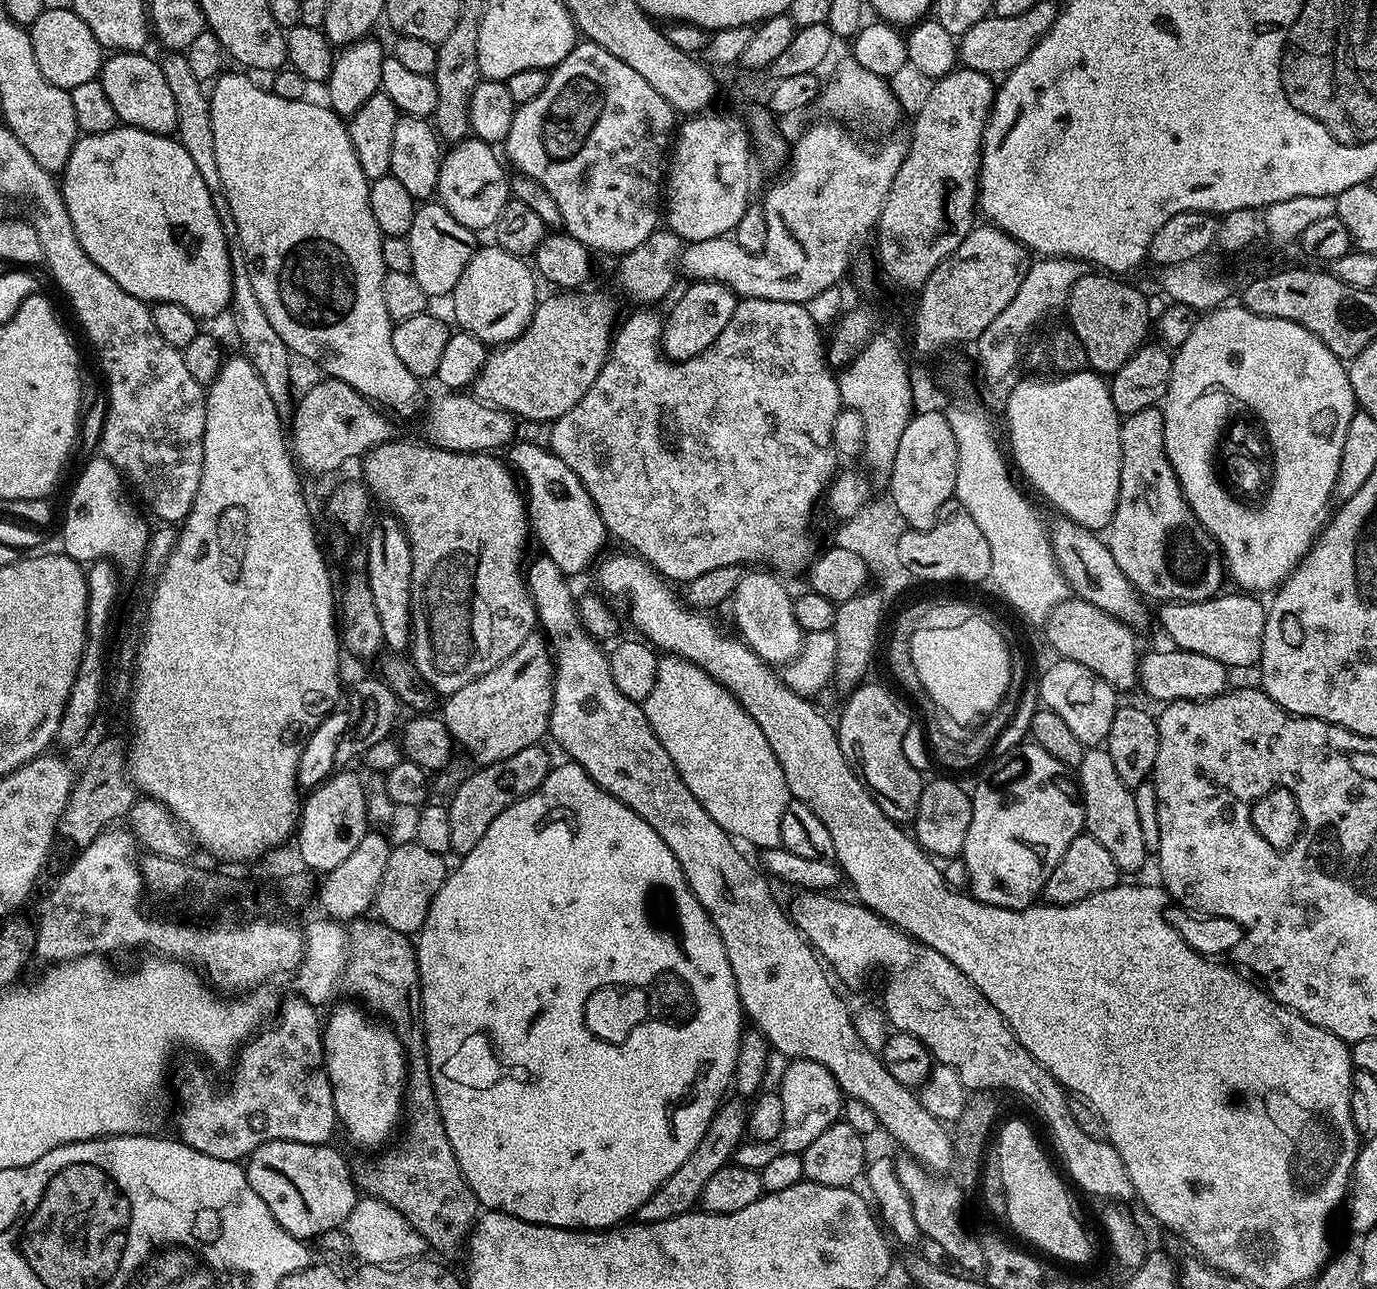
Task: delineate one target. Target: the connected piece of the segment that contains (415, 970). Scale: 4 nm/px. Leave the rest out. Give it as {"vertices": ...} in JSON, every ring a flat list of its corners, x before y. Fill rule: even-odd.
{"vertices":[[359,918,351,921,347,925,346,935,348,937,348,959,344,965,344,975,343,979,348,980,348,988,352,992,357,992,364,1000,370,1000,374,1002,385,1021,394,1029,397,1036,404,1041,407,1051,410,1053,408,1056,408,1078,406,1081,406,1128,408,1124,408,1133,404,1137,401,1135,399,1139,395,1141,391,1146,385,1147,383,1151,379,1153,380,1156,376,1160,376,1164,360,1164,354,1168,354,1179,356,1182,357,1189,361,1193,367,1194,369,1196,376,1196,382,1202,386,1202,390,1206,394,1206,394,1210,398,1210,401,1214,408,1219,410,1224,414,1226,414,1230,418,1230,418,1234,422,1234,422,1238,427,1242,429,1249,433,1253,439,1254,441,1257,452,1256,456,1251,463,1249,465,1247,466,1241,468,1239,468,1233,472,1230,472,1225,476,1223,478,1219,478,1213,481,1211,482,1205,479,1200,477,1200,474,1190,470,1190,470,1186,466,1182,466,1178,462,1174,462,1170,458,1166,458,1158,454,1154,454,1150,450,1146,450,1138,446,1138,446,1130,444,1129,444,1123,442,1122,442,1114,438,1110,436,1105,436,1092,432,1088,432,1075,428,1072,428,1054,424,1051,422,1047,422,1032,418,1027,418,1021,421,1019,422,1013,420,1011,420,967,416,961,416,945,405,933,399,932,398,930,390,930,390,926,381,924,375,919,368,920,369,918]]}

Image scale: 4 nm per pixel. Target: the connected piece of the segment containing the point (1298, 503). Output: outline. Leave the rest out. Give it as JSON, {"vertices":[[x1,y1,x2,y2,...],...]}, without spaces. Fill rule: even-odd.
{"vertices":[[1221,306,1221,307,1219,307,1219,308,1217,308,1217,309,1215,309,1215,310,1212,310,1212,311,1209,311,1209,312,1208,312,1208,313,1207,313,1207,314,1204,314,1204,315,1201,315,1201,316,1200,316,1200,317,1199,317,1199,319,1197,319,1197,321,1196,321,1196,325,1195,325,1195,326,1194,326,1194,334,1190,334,1190,338,1186,338,1186,342,1182,342,1182,346,1181,346,1181,347,1180,347,1180,348,1177,348,1177,349,1175,349,1175,352,1174,352,1174,355,1173,355,1173,357,1172,357,1172,373,1171,373,1171,374,1170,374,1170,382,1169,382,1169,383,1168,383,1168,391,1167,391,1167,392,1165,392,1165,394,1164,394,1164,399,1163,399,1163,401,1162,401,1162,411,1163,411,1163,414,1164,414,1164,445,1165,445,1165,446,1166,446,1166,454,1167,454,1167,455,1168,455,1168,461,1169,461,1169,462,1170,462,1170,466,1174,466,1174,474,1175,474,1175,475,1176,475,1176,477,1177,477,1177,478,1178,478,1178,482,1179,482,1179,483,1180,483,1180,485,1181,485,1181,486,1182,486,1182,494,1183,494,1183,495,1184,495,1184,497,1185,497,1185,498,1186,498,1186,502,1187,502,1187,503,1188,503,1188,505,1189,505,1189,506,1190,506,1190,510,1191,510,1191,511,1192,511,1192,512,1193,512,1193,513,1194,513,1194,514,1195,514,1195,515,1196,515,1196,517,1197,517,1197,518,1198,518,1198,522,1199,522,1199,523,1200,523,1200,524,1201,524,1201,526,1203,526,1203,528,1205,528,1205,530,1207,530,1207,531,1208,531,1208,533,1209,533,1209,534,1210,534,1210,535,1211,535,1211,536,1212,536,1212,539,1213,539,1213,540,1215,540,1215,541,1216,541,1216,547,1217,547,1217,548,1219,548,1219,549,1220,549,1220,551,1221,551,1221,553,1222,553,1222,559,1223,559,1223,561,1224,561,1224,567,1225,567,1225,569,1226,569,1226,572,1227,572,1227,575,1228,575,1228,576,1229,576,1229,577,1230,577,1230,580,1233,580,1233,582,1234,582,1234,583,1236,583,1236,584,1233,584,1233,585,1235,585,1235,587,1236,587,1236,588,1237,588,1237,589,1240,589,1240,590,1243,590,1243,591,1244,591,1244,592,1245,592,1245,593,1248,593,1248,594,1261,594,1261,593,1260,593,1260,592,1268,592,1268,591,1269,591,1269,592,1268,592,1268,593,1271,593,1271,592,1272,592,1272,591,1273,591,1273,590,1275,590,1275,589,1277,589,1277,588,1279,588,1279,587,1280,587,1280,585,1281,585,1281,584,1283,584,1283,582,1284,582,1284,580,1285,580,1285,579,1287,579,1287,577,1288,577,1288,576,1289,576,1289,574,1291,574,1291,573,1292,573,1292,572,1293,572,1293,570,1295,570,1295,568,1297,568,1297,567,1298,567,1298,566,1299,566,1299,564,1300,564,1300,559,1301,559,1301,558,1302,558,1302,557,1303,557,1303,556,1304,556,1304,555,1305,555,1305,554,1306,554,1306,553,1308,553,1308,552,1309,552,1309,550,1310,550,1310,549,1312,549,1312,543,1313,543,1313,542,1315,542,1315,541,1316,541,1316,538,1317,538,1317,536,1319,536,1319,535,1320,535,1320,533,1321,533,1321,532,1323,532,1323,530,1324,530,1324,526,1325,526,1325,524,1327,524,1327,523,1328,523,1328,521,1329,521,1329,519,1330,519,1330,507,1329,507,1329,508,1328,508,1328,503,1330,503,1330,502,1331,502,1331,503,1333,503,1333,500,1334,500,1334,493,1335,493,1335,490,1336,490,1336,479,1337,479,1337,478,1338,478,1338,466,1339,466,1339,465,1340,465,1340,459,1341,459,1341,458,1342,458,1342,446,1343,446,1343,445,1344,445,1344,443,1345,443,1345,442,1346,442,1346,426,1350,426,1350,418,1351,418,1351,417,1352,417,1352,415,1353,415,1353,414,1354,414,1354,413,1355,413,1355,412,1357,412,1357,410,1358,410,1358,405,1357,405,1357,403,1356,403,1356,399,1355,399,1355,398,1354,398,1354,390,1353,390,1353,389,1352,389,1352,387,1351,387,1351,386,1350,386,1350,378,1349,378,1349,377,1348,377,1348,369,1347,369,1347,367,1346,367,1346,364,1345,364,1345,361,1342,361,1342,360,1340,360,1340,359,1339,359,1339,358,1337,358,1337,357,1336,357,1336,355,1334,355,1334,353,1332,353,1332,351,1330,351,1330,349,1329,349,1329,348,1327,348,1327,347,1326,347,1326,345,1324,345,1324,344,1323,344,1323,342,1322,342,1322,341,1320,341,1320,340,1319,340,1319,339,1318,339,1318,337,1317,337,1317,336,1315,336,1315,334,1314,334,1314,333,1313,333,1313,332,1311,332,1311,331,1310,331,1310,330,1306,330,1306,329,1305,329,1305,328,1303,328,1303,327,1302,327,1302,326,1298,326,1298,322,1286,322,1286,318,1270,318,1270,317,1269,317,1269,316,1263,316,1263,315,1262,315,1262,314,1254,314,1254,313,1253,313,1253,312,1251,312,1251,311,1250,311,1250,310,1246,310,1246,309,1245,309,1245,308,1243,308,1243,307,1242,307,1242,306,1235,306,1235,307,1236,307,1236,308,1228,308,1228,307,1229,307,1229,306],[1228,396,1233,396,1233,398,1234,398,1234,399,1236,399,1236,400,1237,400,1237,402,1238,402,1238,403,1240,403,1240,404,1245,404,1245,406,1246,406,1246,407,1248,407,1248,408,1249,408,1249,410,1250,410,1250,411,1252,411,1252,412,1253,412,1253,414,1254,414,1254,415,1256,415,1256,416,1257,416,1257,418,1256,418,1256,417,1255,417,1255,419,1256,419,1256,420,1257,420,1257,421,1258,421,1258,424,1259,424,1259,427,1260,427,1260,428,1261,428,1261,429,1262,429,1262,432,1263,432,1263,435,1264,435,1264,436,1265,436,1265,437,1266,437,1266,444,1267,444,1267,447,1268,447,1268,448,1269,448,1269,449,1270,449,1270,461,1271,461,1271,475,1270,475,1270,483,1269,483,1269,484,1268,484,1268,485,1267,485,1267,488,1266,488,1266,495,1265,495,1265,496,1264,496,1264,497,1263,497,1263,500,1264,500,1264,499,1265,499,1265,500,1264,500,1264,505,1262,505,1262,506,1261,506,1261,508,1247,508,1247,506,1246,506,1246,505,1244,505,1244,504,1247,504,1247,503,1245,503,1245,501,1244,501,1244,500,1243,500,1243,499,1240,499,1240,498,1237,498,1237,497,1236,497,1236,496,1235,496,1235,495,1233,495,1233,493,1232,493,1232,492,1231,492,1231,491,1229,491,1229,489,1228,489,1228,488,1227,488,1227,487,1225,487,1225,485,1224,485,1224,484,1223,484,1223,483,1222,483,1222,480,1221,480,1221,477,1220,477,1220,476,1219,476,1219,475,1218,475,1218,468,1217,468,1217,465,1216,465,1216,464,1215,464,1215,463,1214,463,1214,461,1215,461,1215,460,1216,460,1216,459,1217,459,1217,456,1218,456,1218,445,1219,445,1219,444,1220,444,1220,443,1221,443,1221,440,1222,440,1222,433,1223,433,1223,432,1224,432,1224,431,1225,431,1225,428,1226,428,1226,425,1227,425,1227,424,1228,424,1228,423,1229,423,1229,420,1228,420]]}

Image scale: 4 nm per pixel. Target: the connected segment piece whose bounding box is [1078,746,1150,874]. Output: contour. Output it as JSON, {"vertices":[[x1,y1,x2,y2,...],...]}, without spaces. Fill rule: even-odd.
{"vertices":[[1092,746,1085,751,1078,769,1078,783,1084,798,1084,826,1087,835,1098,838,1098,843,1113,856,1121,873,1138,871,1150,859,1150,853,1142,838,1142,826,1138,823,1133,789,1128,788,1122,778,1118,778,1118,770,1114,770,1114,761,1107,747]]}

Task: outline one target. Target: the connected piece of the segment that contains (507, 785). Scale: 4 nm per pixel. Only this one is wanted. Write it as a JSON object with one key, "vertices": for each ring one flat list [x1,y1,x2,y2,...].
{"vertices":[[535,744,526,750,518,750,518,754,510,754,510,758,502,758,493,764,477,767,456,788,452,801,447,801,446,807,450,814,450,846,457,857,465,856,490,827,490,822,502,814,514,802,526,798,547,778,554,767,554,760,548,757,544,746]]}

